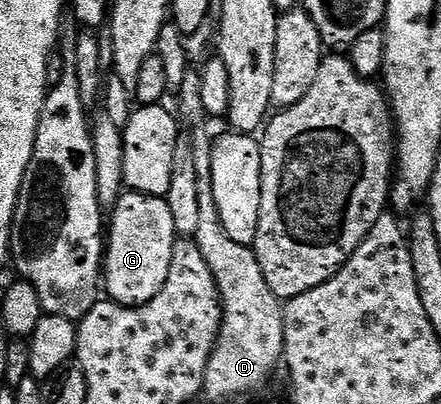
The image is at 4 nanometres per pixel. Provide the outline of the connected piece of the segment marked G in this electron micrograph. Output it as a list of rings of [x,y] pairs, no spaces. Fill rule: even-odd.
[[[126,191],[117,199],[111,209],[111,215],[107,220],[107,243],[103,253],[103,288],[107,291],[108,299],[118,306],[124,306],[132,310],[138,304],[151,302],[159,290],[167,282],[167,274],[171,270],[173,261],[173,246],[179,237],[175,230],[175,222],[171,218],[171,210],[168,202],[159,196],[145,196],[141,192]]]

